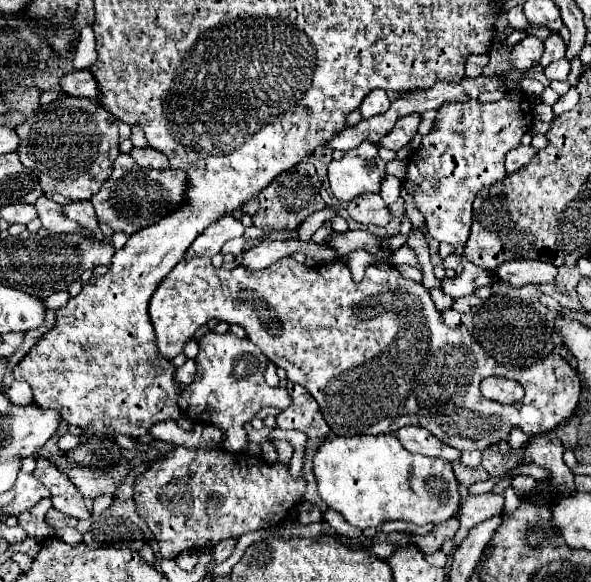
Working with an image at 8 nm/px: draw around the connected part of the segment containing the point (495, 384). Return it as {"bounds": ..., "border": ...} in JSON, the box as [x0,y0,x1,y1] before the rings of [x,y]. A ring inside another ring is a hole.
{"bounds":[480,377,524,403],"border":[[[486,377],[480,383],[480,391],[486,399],[494,399],[498,403],[516,403],[524,397],[522,385],[506,377]]]}

